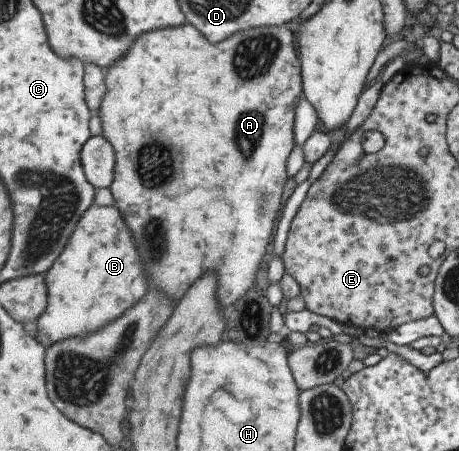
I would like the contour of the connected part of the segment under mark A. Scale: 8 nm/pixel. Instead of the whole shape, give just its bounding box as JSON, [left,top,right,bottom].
[98,25,303,307]

